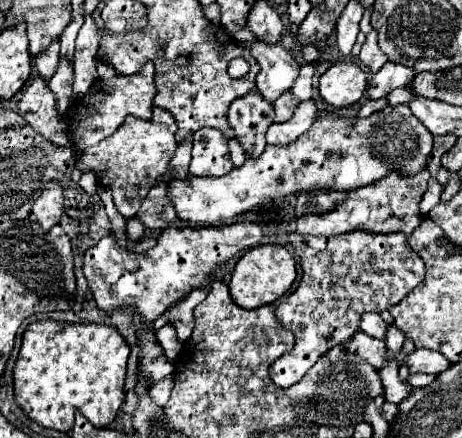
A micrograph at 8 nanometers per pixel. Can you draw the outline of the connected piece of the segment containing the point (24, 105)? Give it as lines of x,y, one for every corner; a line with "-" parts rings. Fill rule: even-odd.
147,62
141,72
133,76
113,76
111,80
95,80
91,90
73,104
73,114
67,114
63,120
59,118
55,110
55,98
49,90
49,86
43,82
43,78
37,78
27,86
23,92
23,98
19,102
19,114
27,120
27,124
51,140
57,146
67,146
67,148
89,148
95,146
99,140
111,136
125,120
125,116
135,116
141,120
151,118
151,108
153,108
153,98
155,98
155,66

